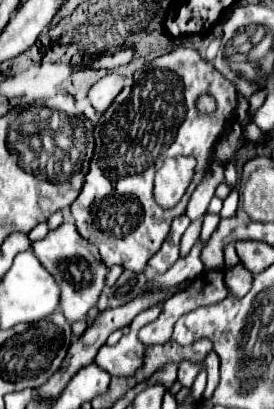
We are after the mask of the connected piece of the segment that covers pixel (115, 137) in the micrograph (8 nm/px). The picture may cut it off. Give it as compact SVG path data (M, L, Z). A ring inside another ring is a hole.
M178 47L170 53L154 59L152 63L144 65L142 69L138 69L134 73L132 89L128 93L118 95L116 101L108 107L108 111L98 121L96 135L94 135L96 151L90 161L90 171L88 171L88 177L84 179L84 187L78 195L78 199L72 203L72 215L76 219L78 233L100 249L102 261L108 267L124 265L124 269L128 269L128 271L136 271L136 273L144 271L148 259L160 249L160 245L168 237L172 219L186 213L186 205L188 205L192 191L204 179L204 175L212 163L214 145L234 117L236 103L238 103L238 95L236 95L234 85L228 79L224 79L214 69L214 65L204 61L196 49L190 49L190 47ZM202 93L208 93L216 99L218 111L214 115L200 115L196 111L196 99ZM178 155L194 155L198 159L196 173L194 173L194 179L192 179L188 191L180 199L180 203L172 209L164 209L154 201L154 193L152 193L154 175L166 159L178 157Z

